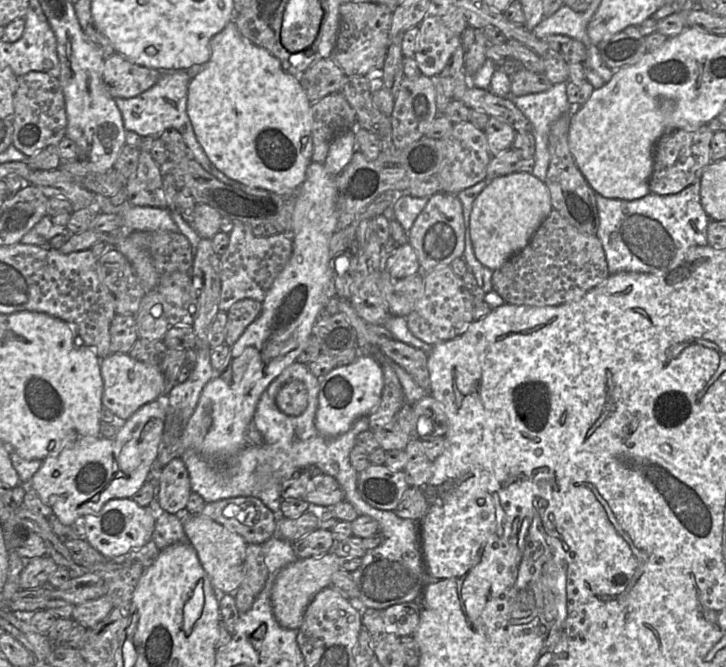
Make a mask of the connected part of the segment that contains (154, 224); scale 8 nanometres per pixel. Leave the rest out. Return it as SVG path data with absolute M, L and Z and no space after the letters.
M100 197L97 200L96 208L98 211L103 213L109 213L109 214L119 214L122 217L122 227L121 229L125 229L126 231L159 231L159 230L169 230L173 232L180 232L182 233L190 242L192 249L193 249L193 256L194 251L196 250L198 243L201 239L201 237L198 235L198 233L194 230L192 225L188 222L186 222L180 213L175 209L175 211L169 211L165 207L151 207L151 206L133 206L128 204L126 201L119 205L114 206L110 200L109 197Z

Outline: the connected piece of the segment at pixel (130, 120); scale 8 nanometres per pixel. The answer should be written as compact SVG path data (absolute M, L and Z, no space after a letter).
M162 70L159 80L148 90L132 98L116 98L116 105L119 108L125 130L131 130L142 136L158 137L167 128L175 128L183 137L189 149L190 157L194 158L207 172L215 176L225 184L244 191L249 195L264 197L270 194L269 191L253 188L227 177L218 170L205 154L198 142L191 121L186 111L187 91L191 80L187 70Z

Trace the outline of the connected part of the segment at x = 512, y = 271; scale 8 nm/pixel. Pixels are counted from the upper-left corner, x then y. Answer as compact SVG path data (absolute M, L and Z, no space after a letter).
M552 210L534 233L530 242L500 268L493 270L492 287L508 304L534 307L558 306L581 299L610 275L605 252L597 235L579 232L561 214Z

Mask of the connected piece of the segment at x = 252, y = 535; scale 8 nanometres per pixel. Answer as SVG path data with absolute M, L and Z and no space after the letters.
M257 497L226 498L204 505L197 514L241 535L248 544L263 544L275 535L275 517Z

